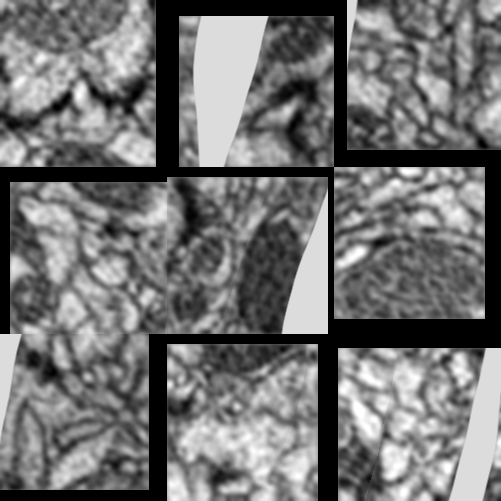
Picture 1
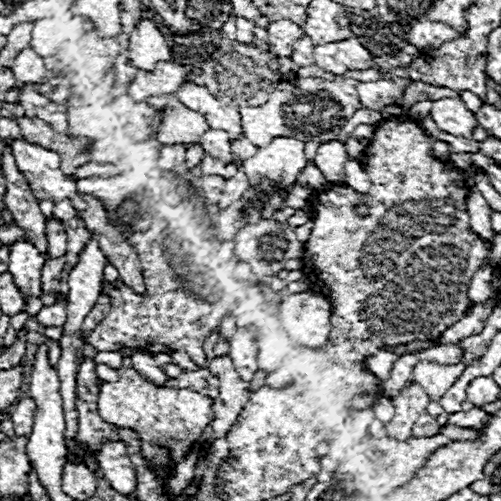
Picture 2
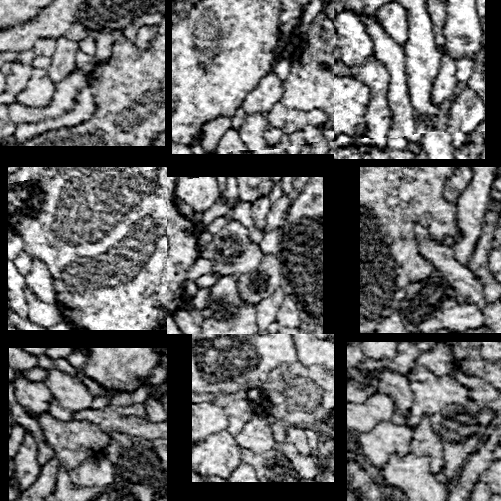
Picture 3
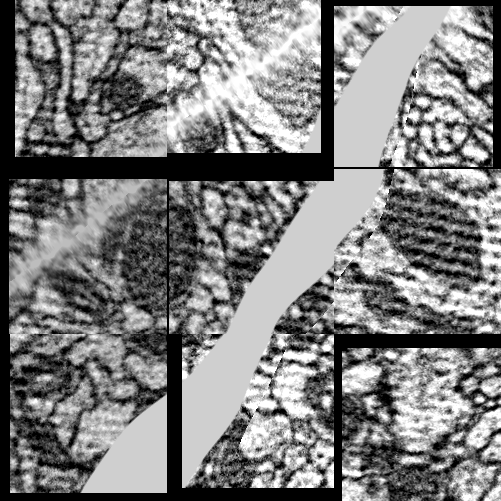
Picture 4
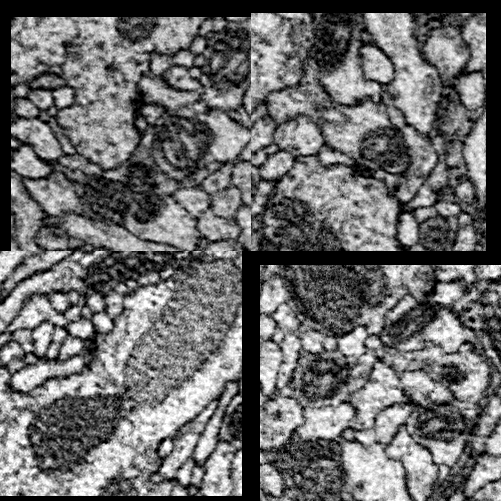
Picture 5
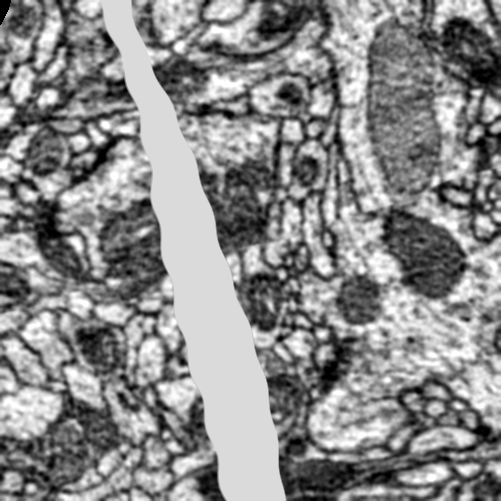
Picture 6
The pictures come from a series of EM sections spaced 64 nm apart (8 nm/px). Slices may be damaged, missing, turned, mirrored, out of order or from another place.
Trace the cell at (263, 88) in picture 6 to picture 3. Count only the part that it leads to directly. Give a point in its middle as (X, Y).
(289, 120)

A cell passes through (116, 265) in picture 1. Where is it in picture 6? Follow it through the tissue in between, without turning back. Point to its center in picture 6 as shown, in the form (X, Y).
(153, 482)

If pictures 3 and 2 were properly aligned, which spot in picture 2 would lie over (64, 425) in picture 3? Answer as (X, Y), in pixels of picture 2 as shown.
(460, 83)

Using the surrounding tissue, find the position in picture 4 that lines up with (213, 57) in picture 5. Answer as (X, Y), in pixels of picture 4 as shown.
(315, 308)

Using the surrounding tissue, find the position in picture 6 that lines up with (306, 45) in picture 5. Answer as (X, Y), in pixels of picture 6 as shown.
(321, 6)

